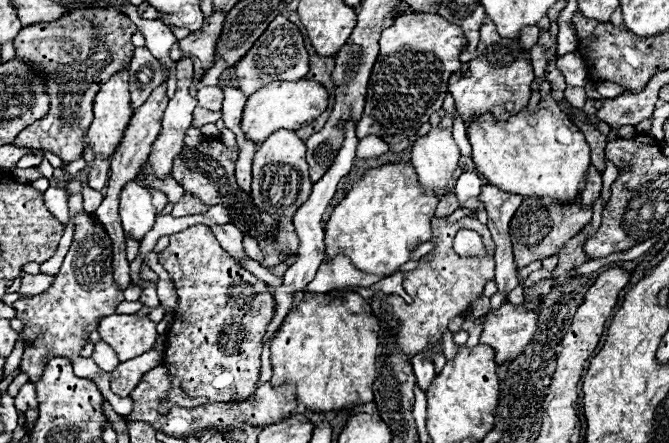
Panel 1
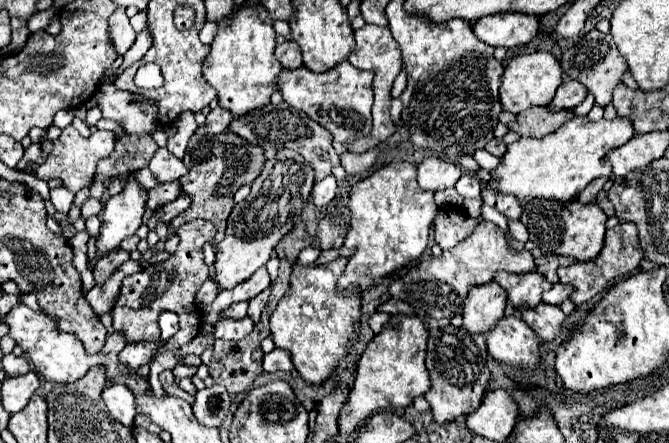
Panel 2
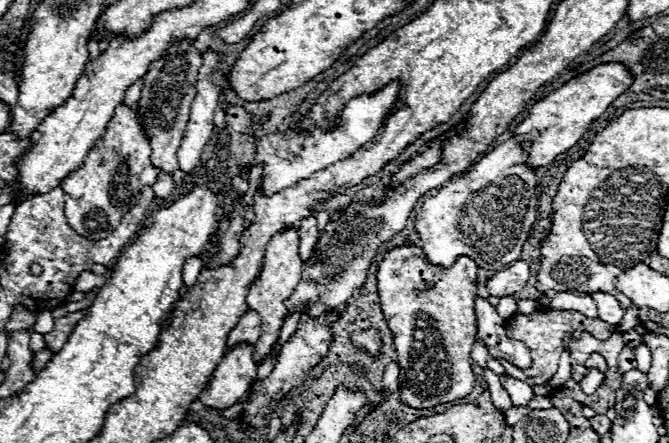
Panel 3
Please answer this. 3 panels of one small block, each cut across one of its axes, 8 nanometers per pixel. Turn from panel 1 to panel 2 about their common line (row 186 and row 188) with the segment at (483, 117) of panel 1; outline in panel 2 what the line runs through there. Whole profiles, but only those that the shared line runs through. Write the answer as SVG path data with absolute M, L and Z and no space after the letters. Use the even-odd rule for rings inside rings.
M576 116L544 138L520 138L510 144L500 166L492 170L490 184L504 194L514 194L522 204L534 198L570 202L594 178L612 174L610 164L606 162L606 152L626 144L632 136L634 128L628 118L616 116L614 120L602 118L592 122L586 116Z

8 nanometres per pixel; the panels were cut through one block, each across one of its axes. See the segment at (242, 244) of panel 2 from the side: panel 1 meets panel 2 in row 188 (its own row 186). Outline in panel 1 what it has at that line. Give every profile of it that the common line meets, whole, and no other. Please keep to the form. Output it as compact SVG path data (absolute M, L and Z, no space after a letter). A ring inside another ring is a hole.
M276 130L270 134L254 154L252 164L252 200L260 206L258 210L276 216L294 216L296 208L304 204L312 192L312 182L306 164L306 146L294 130Z

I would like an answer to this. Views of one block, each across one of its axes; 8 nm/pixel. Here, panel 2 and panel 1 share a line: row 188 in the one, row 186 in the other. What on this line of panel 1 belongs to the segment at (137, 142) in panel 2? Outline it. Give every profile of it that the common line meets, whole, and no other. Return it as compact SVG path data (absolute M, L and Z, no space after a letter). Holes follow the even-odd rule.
M96 156L92 166L90 166L90 176L88 176L90 188L102 190L106 186L106 180L108 180L108 170L110 170L110 160Z

